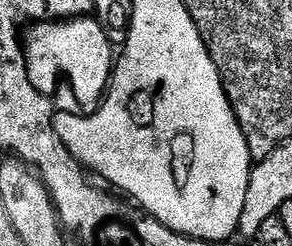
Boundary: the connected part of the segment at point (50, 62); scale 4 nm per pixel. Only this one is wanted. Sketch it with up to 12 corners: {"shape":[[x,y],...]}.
{"shape":[[93,17],[42,20],[22,34],[29,81],[54,96],[62,76],[94,114],[115,46]]}

